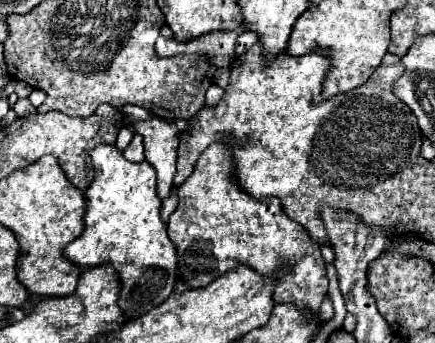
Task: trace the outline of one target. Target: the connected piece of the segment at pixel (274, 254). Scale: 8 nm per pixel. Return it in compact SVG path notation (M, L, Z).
M214 141L210 147L202 151L198 157L192 175L178 187L178 207L168 219L168 233L178 245L178 275L188 287L204 287L214 277L236 269L238 265L250 265L262 275L270 275L282 265L288 265L288 273L280 273L278 277L278 289L274 293L276 303L298 303L304 313L316 313L322 303L322 295L328 291L328 277L324 269L324 259L320 255L318 243L312 241L312 237L306 233L302 225L296 221L290 221L282 213L282 205L278 197L262 197L256 199L248 195L238 181L234 179L234 155L230 153L230 145L226 141Z

